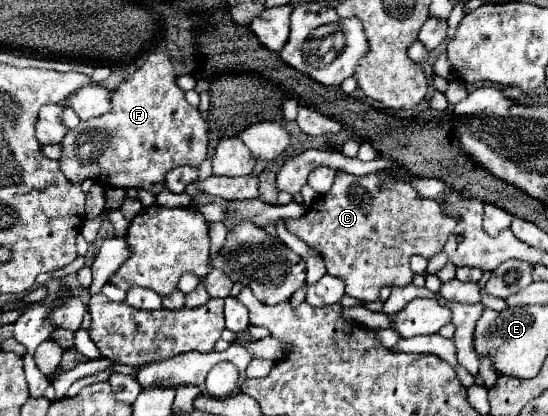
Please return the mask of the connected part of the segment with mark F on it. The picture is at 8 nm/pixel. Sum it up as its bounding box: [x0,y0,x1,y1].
[60,53,208,195]

